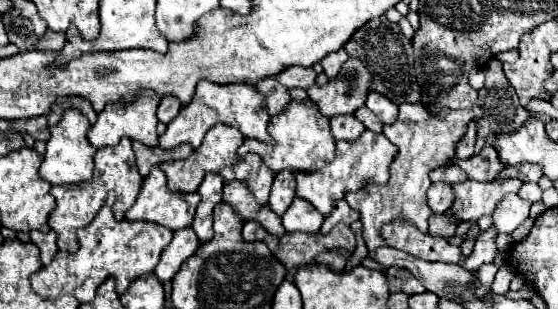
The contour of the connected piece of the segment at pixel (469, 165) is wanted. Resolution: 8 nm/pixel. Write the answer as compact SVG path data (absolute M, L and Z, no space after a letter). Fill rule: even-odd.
M484 146L480 154L468 158L468 160L460 160L458 164L468 174L470 180L478 180L478 182L496 180L500 170L504 168L498 158L498 152L492 146Z

